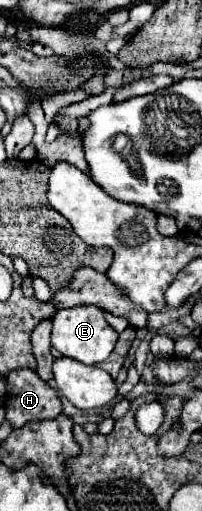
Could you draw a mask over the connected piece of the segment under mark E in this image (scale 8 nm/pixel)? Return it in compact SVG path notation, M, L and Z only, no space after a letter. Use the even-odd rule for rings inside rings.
M85 305L77 309L57 309L53 315L53 333L51 333L51 345L67 357L73 357L85 365L95 365L99 361L105 361L107 355L113 351L117 343L117 331L105 321L103 311Z

